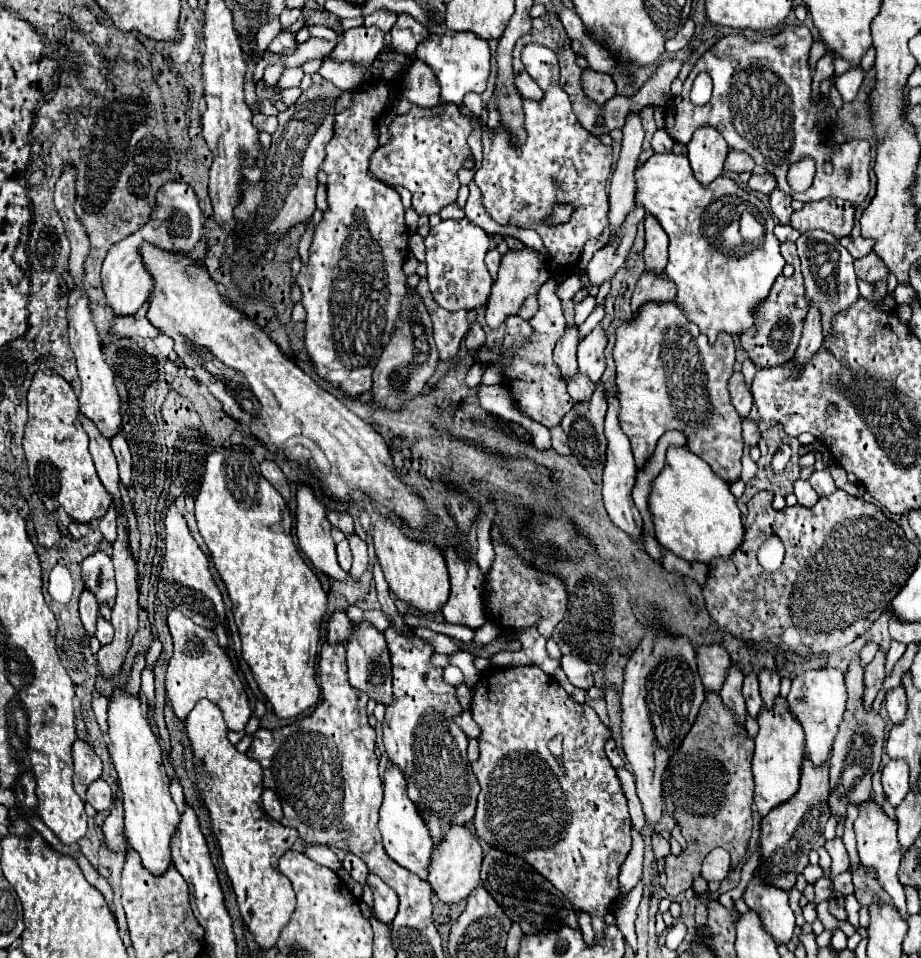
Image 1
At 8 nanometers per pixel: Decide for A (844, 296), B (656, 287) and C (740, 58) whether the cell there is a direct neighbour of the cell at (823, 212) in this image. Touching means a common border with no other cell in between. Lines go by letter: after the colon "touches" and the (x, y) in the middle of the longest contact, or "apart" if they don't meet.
A: touches (824, 230)
B: apart
C: touches (832, 197)

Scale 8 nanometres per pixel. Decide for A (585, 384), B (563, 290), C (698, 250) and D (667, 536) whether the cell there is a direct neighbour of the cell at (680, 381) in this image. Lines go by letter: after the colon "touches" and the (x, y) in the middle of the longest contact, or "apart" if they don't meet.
A: apart
B: apart
C: touches (698, 327)
D: touches (708, 464)

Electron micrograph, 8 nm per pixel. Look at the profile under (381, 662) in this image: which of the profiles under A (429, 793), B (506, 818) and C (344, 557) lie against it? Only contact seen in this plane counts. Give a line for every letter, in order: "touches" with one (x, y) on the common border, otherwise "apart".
A: touches (391, 667)
B: apart
C: apart

